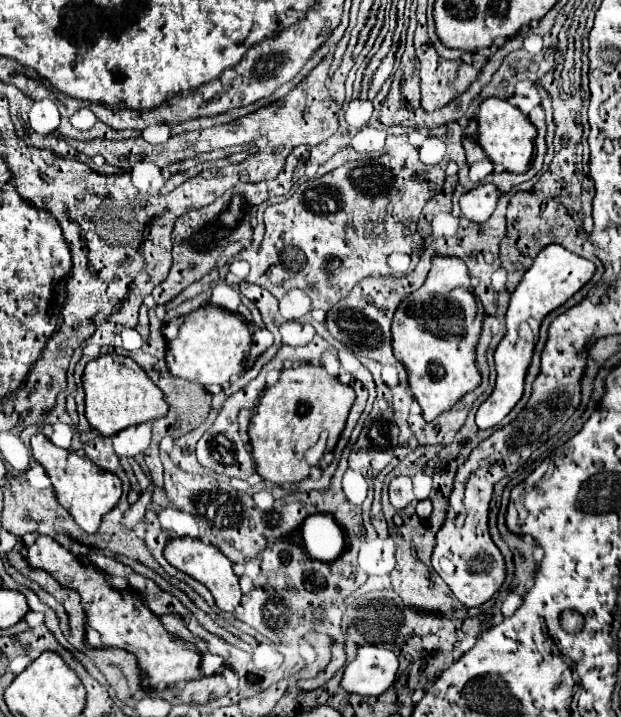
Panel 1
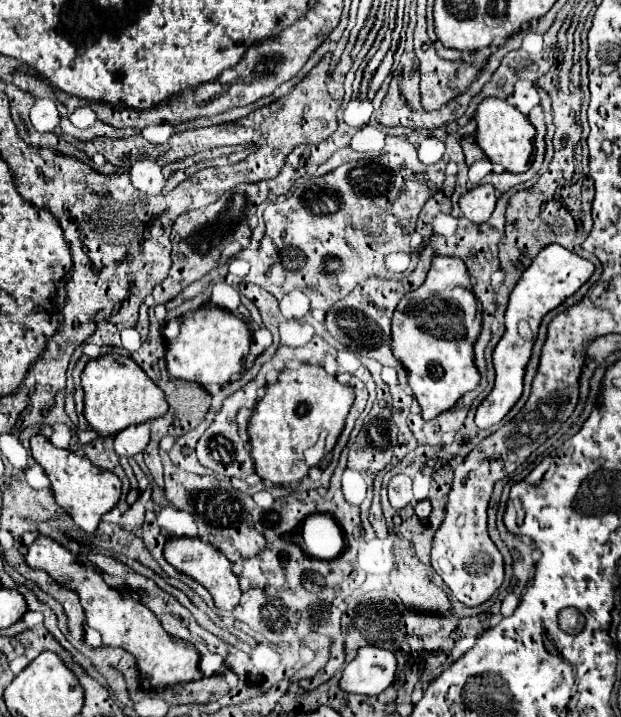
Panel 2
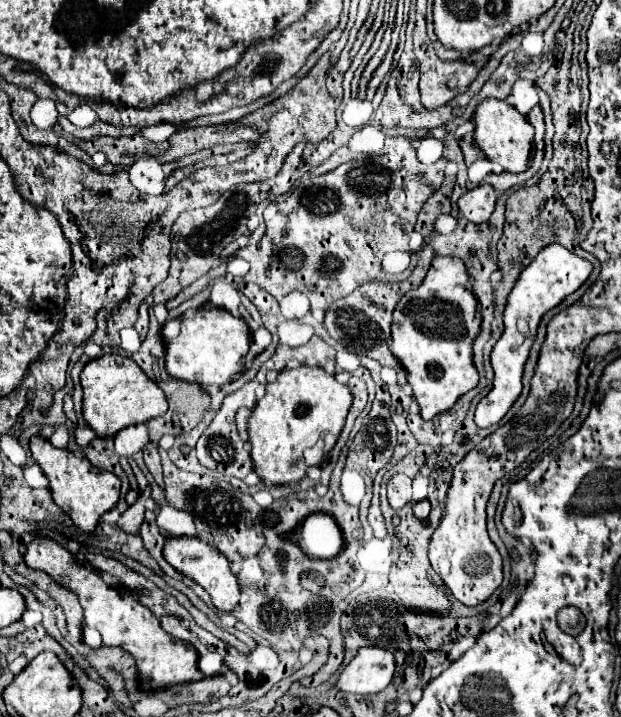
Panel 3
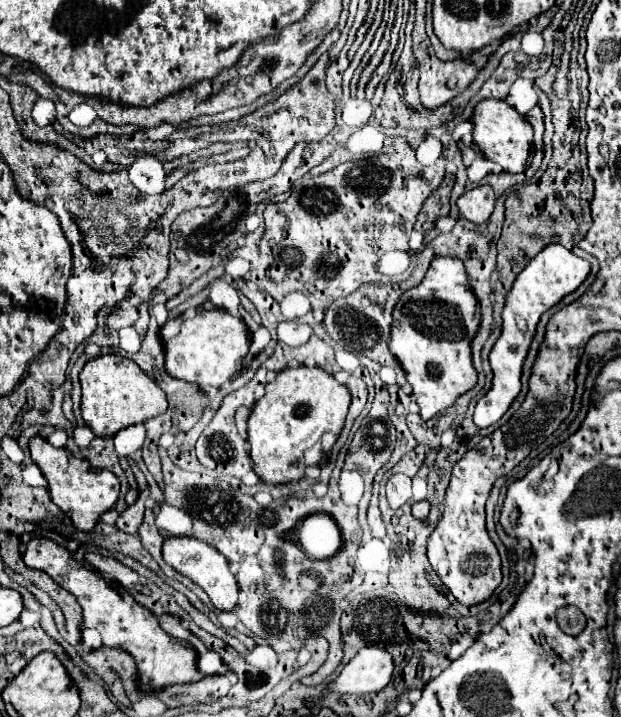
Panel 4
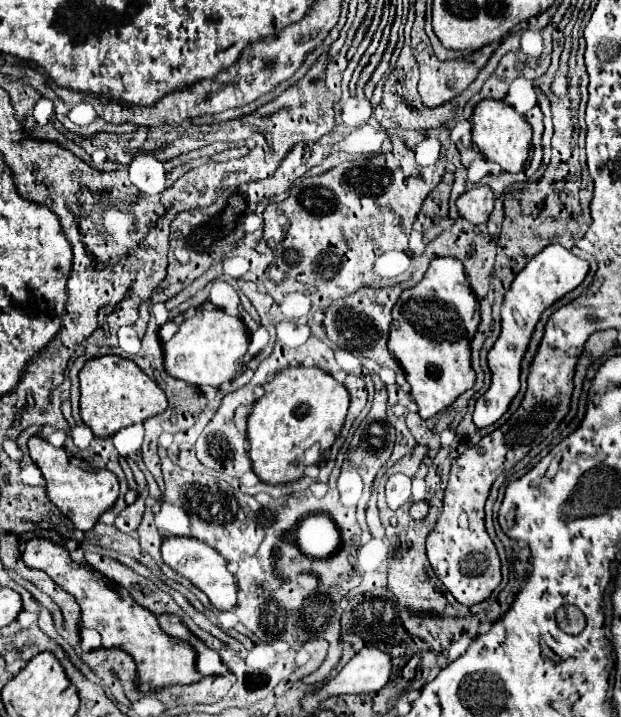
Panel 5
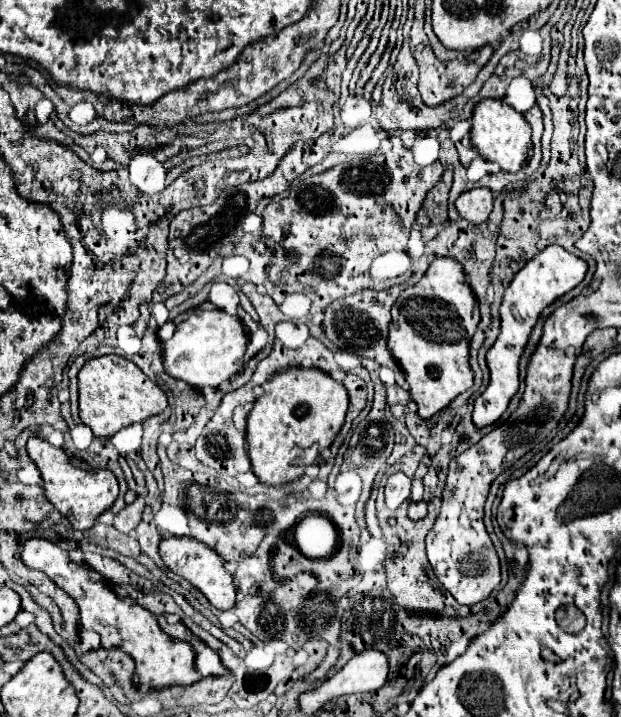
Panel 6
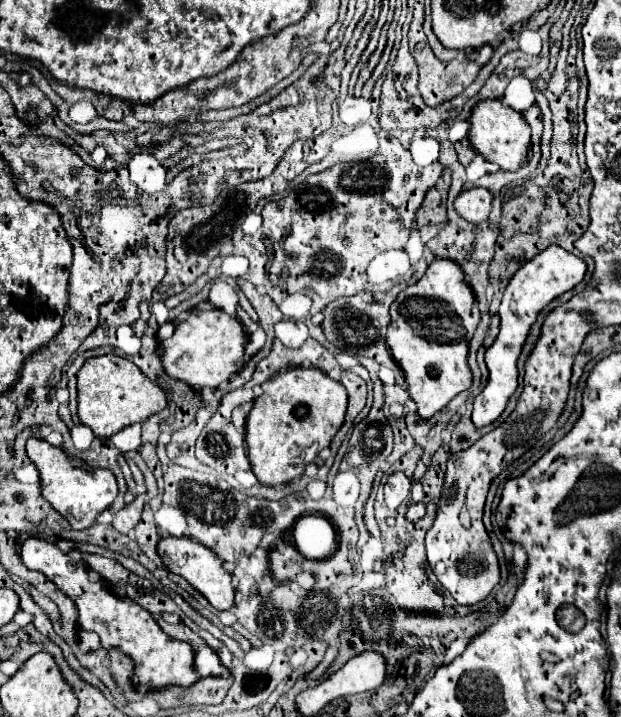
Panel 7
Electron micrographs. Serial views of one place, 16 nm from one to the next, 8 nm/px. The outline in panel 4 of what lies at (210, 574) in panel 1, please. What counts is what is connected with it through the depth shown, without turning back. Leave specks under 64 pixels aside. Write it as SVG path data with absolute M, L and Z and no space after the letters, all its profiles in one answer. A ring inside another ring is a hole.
M172 536L172 538L166 538L164 544L162 544L162 558L166 564L170 564L178 574L190 578L196 586L200 586L210 602L214 604L216 610L232 610L238 602L238 584L236 584L236 578L234 574L228 570L228 562L226 558L216 552L216 548L210 548L208 544L204 544L202 540L196 540L196 538L178 538L178 536Z

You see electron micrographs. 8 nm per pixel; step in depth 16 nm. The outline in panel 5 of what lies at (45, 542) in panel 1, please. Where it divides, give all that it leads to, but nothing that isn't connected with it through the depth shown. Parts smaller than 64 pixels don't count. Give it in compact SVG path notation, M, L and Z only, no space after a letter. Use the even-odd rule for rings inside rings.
M32 538L26 542L22 560L28 568L46 572L62 590L76 598L82 614L82 626L94 628L102 636L104 648L120 648L130 654L136 662L136 676L140 684L150 686L152 690L166 688L168 684L194 684L202 678L196 670L196 652L188 648L186 642L168 636L160 626L152 612L140 608L128 594L116 594L108 584L104 584L102 576L88 568L86 564L78 564L70 558L68 550L46 538Z

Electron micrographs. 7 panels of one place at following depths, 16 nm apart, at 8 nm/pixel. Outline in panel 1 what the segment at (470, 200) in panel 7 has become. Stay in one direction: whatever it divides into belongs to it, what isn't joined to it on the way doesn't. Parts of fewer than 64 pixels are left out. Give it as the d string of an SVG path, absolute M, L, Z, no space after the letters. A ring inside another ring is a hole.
M480 184L472 190L468 190L466 194L462 194L460 210L468 220L482 224L484 220L488 220L488 216L492 216L494 208L496 208L496 200L498 200L496 186L494 184Z

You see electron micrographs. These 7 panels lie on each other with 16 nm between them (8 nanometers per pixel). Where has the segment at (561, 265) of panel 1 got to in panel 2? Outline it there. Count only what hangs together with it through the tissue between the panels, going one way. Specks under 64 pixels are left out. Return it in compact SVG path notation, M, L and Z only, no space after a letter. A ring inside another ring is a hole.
M550 244L540 250L540 254L532 260L532 264L524 270L520 280L516 282L514 290L510 292L508 306L504 312L504 326L506 332L496 344L492 352L492 364L496 370L496 380L492 392L480 402L476 408L476 426L478 428L490 428L498 424L508 410L516 404L516 400L522 394L522 378L524 378L524 368L530 360L532 344L538 336L538 326L544 318L546 312L552 308L560 306L570 294L574 294L594 272L594 264L576 256L574 252L566 250L560 244Z

